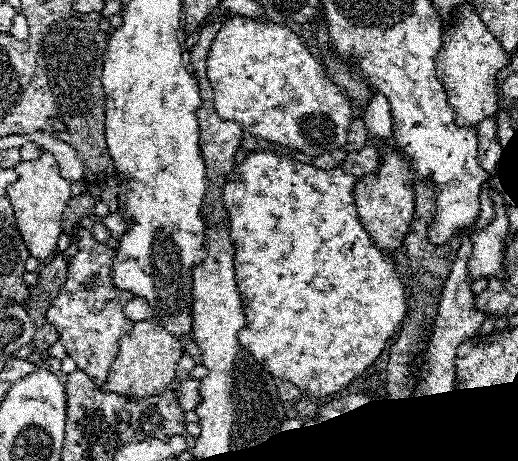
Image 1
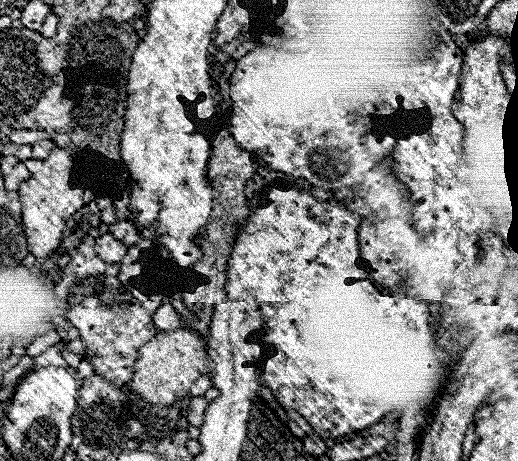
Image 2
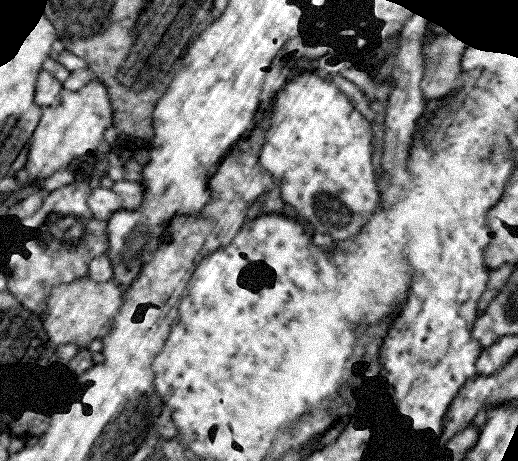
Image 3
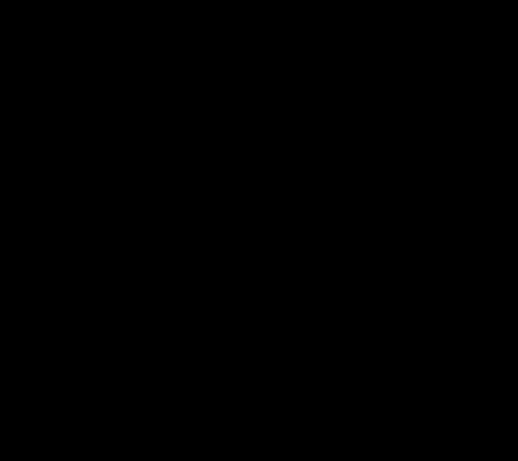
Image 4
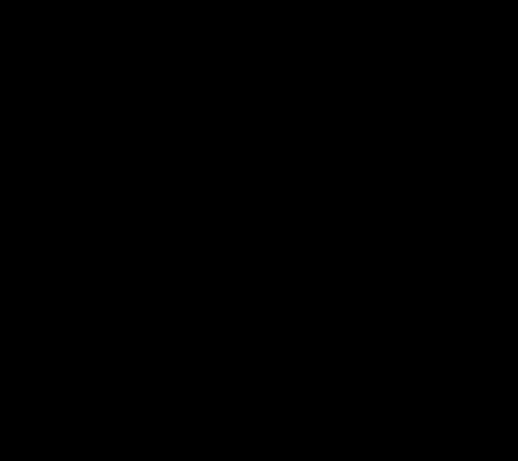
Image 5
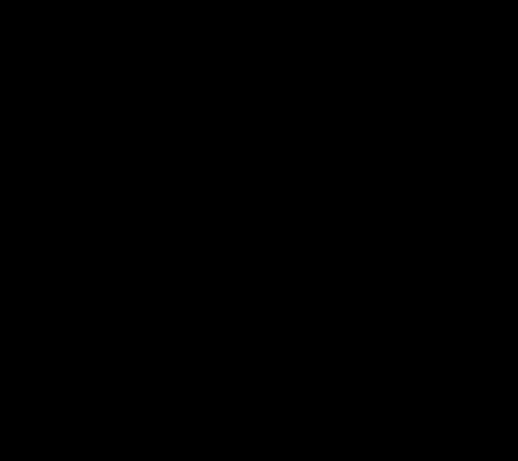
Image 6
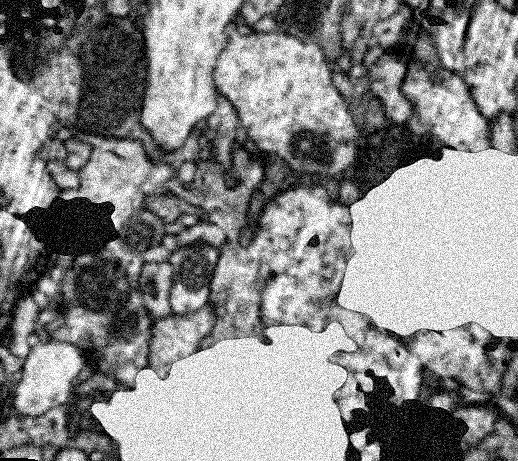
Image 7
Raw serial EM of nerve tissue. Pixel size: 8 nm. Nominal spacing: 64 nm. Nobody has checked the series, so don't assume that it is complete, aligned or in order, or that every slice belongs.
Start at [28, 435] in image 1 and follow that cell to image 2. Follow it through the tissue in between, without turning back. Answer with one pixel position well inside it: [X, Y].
[38, 430]

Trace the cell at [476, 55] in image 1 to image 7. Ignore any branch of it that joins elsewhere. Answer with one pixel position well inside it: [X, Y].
[503, 45]

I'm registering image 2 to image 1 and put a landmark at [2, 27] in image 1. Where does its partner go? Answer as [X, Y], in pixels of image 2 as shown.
[32, 24]

